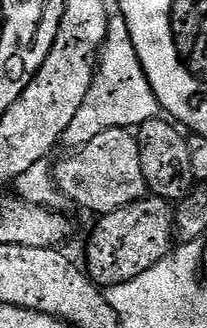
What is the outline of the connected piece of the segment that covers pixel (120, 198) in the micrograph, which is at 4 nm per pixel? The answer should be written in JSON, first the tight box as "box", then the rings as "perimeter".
{"box":[55,127,147,217],"perimeter":[[[112,127],[99,137],[91,137],[82,147],[76,148],[58,167],[55,178],[60,194],[74,199],[81,207],[94,211],[100,217],[137,199],[146,198],[147,188],[143,175],[140,138],[128,127]]]}

